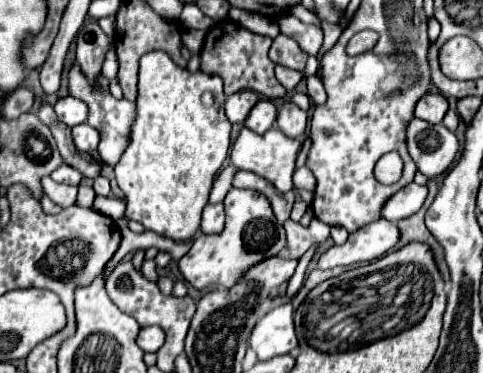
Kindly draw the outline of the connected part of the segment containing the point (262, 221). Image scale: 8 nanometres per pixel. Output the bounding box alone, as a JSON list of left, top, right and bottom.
[179,188,287,290]

